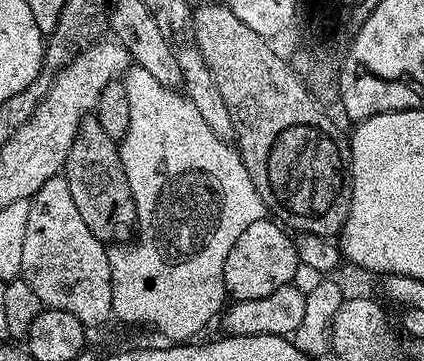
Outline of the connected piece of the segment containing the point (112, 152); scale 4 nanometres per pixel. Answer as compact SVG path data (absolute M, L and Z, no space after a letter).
M89 116L81 122L74 136L74 144L70 144L70 152L64 161L62 176L70 184L70 196L74 196L74 205L82 221L90 232L94 232L99 242L124 244L133 237L136 204L120 159L120 147L117 139L107 135L95 117Z

